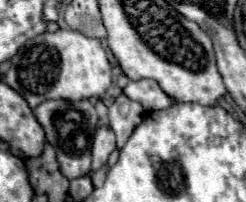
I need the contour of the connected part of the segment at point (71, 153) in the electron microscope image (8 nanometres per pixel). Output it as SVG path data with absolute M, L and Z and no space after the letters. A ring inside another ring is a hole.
M54 99L54 101L44 101L34 109L34 115L38 123L42 125L46 139L50 145L56 149L60 169L66 179L76 179L84 177L84 173L90 173L90 147L92 147L92 137L96 131L96 109L90 101L64 101L64 99Z

